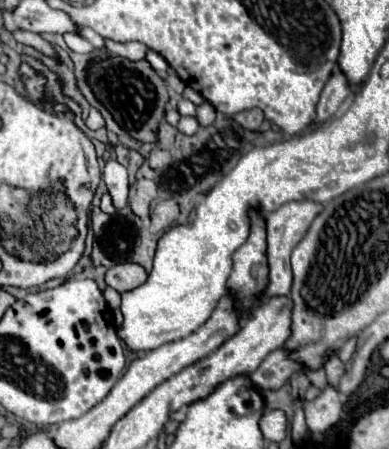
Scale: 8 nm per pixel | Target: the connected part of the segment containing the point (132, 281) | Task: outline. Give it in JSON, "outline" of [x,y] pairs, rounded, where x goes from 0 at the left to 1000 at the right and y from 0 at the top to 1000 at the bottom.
{"outline":[[[319,586],[319,590],[293,590],[272,604],[272,635],[298,644],[303,653],[339,648],[360,639],[360,630],[375,630],[380,608],[344,586]]]}

